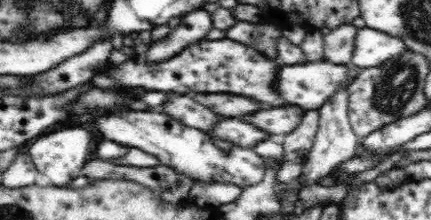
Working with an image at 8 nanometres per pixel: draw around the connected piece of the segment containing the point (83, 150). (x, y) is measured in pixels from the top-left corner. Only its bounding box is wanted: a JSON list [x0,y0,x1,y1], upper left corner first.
[24,127,91,187]

